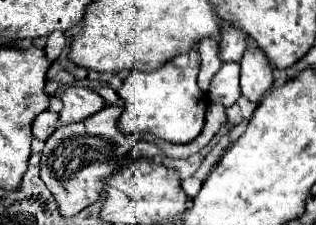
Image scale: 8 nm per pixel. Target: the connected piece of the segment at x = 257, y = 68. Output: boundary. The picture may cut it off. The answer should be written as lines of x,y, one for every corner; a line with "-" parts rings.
249,45
241,59
241,91
253,103
259,103
267,89
273,85
273,73
269,59
257,45

